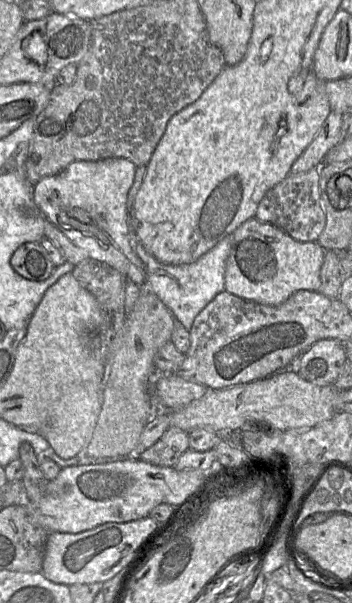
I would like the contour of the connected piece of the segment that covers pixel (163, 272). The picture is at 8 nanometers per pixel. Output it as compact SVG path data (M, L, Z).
M130 226L130 246L144 264L146 281L141 288L156 294L174 317L190 330L195 317L217 294L225 291L225 271L232 246L232 234L223 238L212 249L193 263L172 265L162 263L151 255L134 235Z

